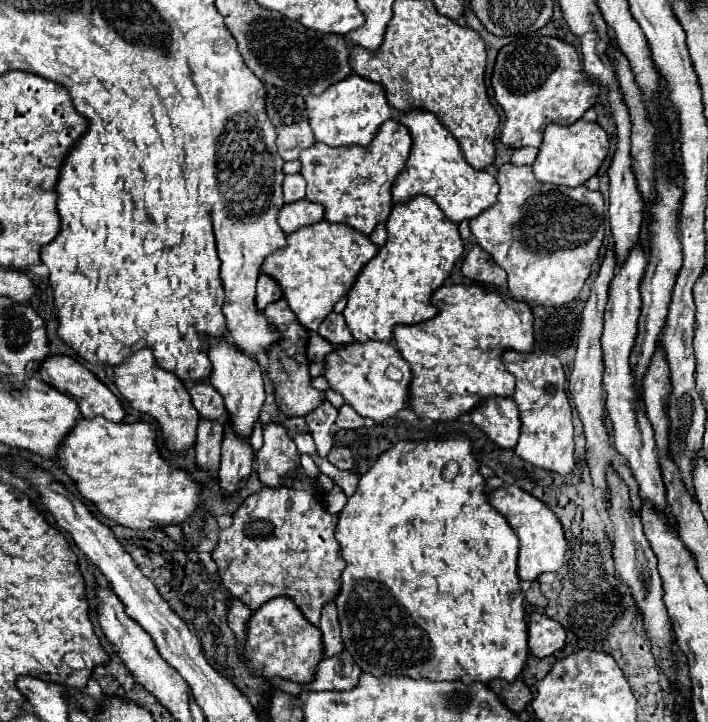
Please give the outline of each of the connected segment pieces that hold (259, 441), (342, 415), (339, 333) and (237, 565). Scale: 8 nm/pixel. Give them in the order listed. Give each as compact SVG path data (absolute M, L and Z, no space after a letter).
M259 419L254 424L254 429L252 435L249 437L249 441L254 450L254 455L256 456L256 453L263 445L262 424Z
M344 403L338 409L338 417L336 417L336 427L338 429L358 429L362 425L364 425L364 419L348 403Z
M334 311L322 321L322 325L318 329L318 335L322 335L332 345L348 345L348 343L354 341L354 337L350 335L350 329L348 329L344 317L334 313Z
M264 487L258 493L252 493L244 499L244 503L234 513L234 523L220 531L218 545L212 551L212 559L218 565L218 575L222 577L222 585L242 603L246 603L252 611L274 597L288 597L296 603L302 615L318 627L320 611L326 601L334 599L340 589L340 575L344 571L344 559L338 549L338 541L334 537L334 529L338 523L338 515L330 515L314 493L298 491L288 487L268 489Z

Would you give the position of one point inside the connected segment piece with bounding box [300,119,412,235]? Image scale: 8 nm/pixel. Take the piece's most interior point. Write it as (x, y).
(353, 183)

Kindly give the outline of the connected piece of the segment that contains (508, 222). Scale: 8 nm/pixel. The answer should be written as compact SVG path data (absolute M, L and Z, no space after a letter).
M502 165L498 169L498 203L486 209L482 215L470 221L472 235L478 245L490 253L496 265L508 273L510 293L528 303L538 303L544 307L564 305L578 297L586 279L592 273L592 265L600 255L604 241L604 197L600 191L590 191L584 185L580 187L558 187L540 183L532 175L532 167Z

